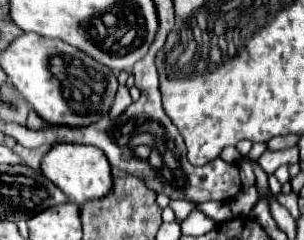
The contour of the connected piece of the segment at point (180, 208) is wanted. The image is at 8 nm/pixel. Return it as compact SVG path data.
M170 201L170 207L174 209L174 213L176 213L176 223L182 223L196 207L192 205L192 203L188 203L188 201Z

